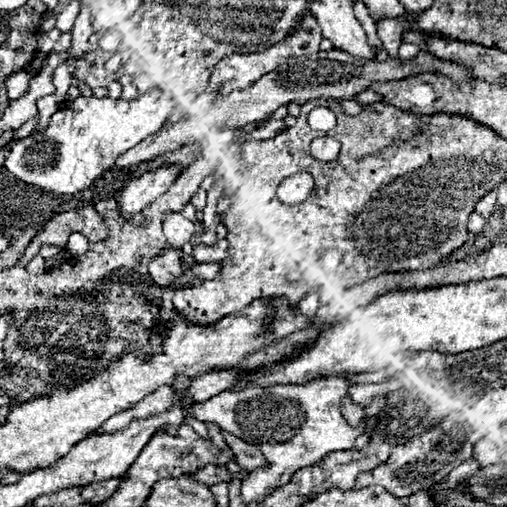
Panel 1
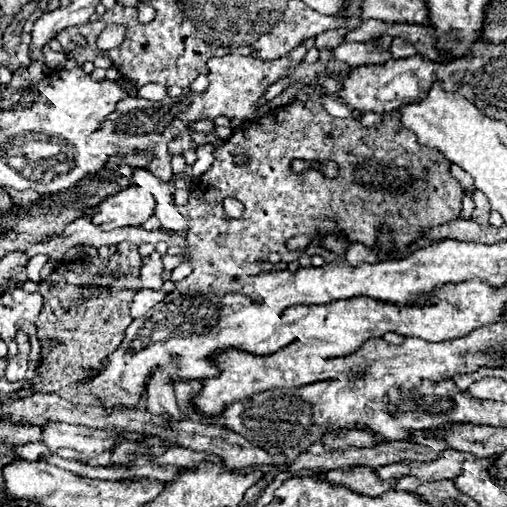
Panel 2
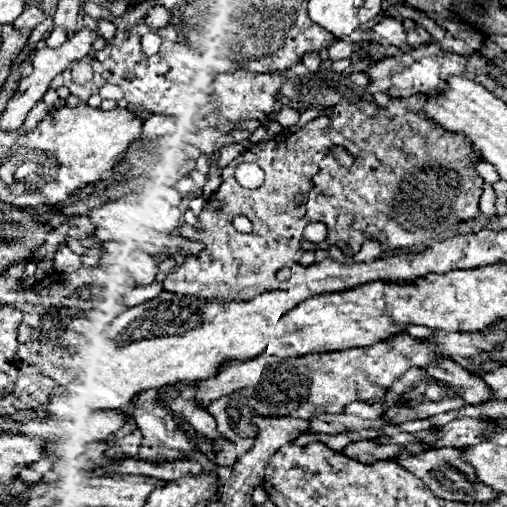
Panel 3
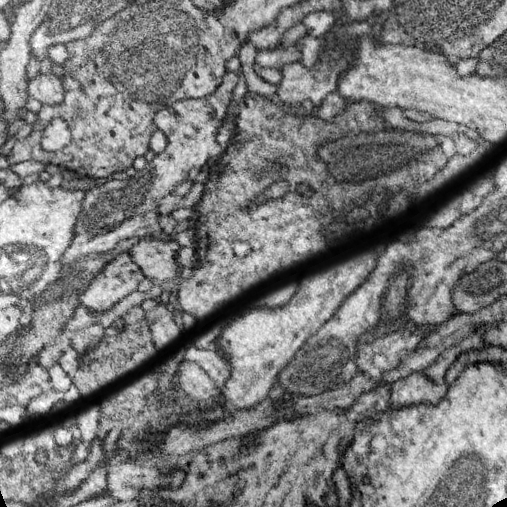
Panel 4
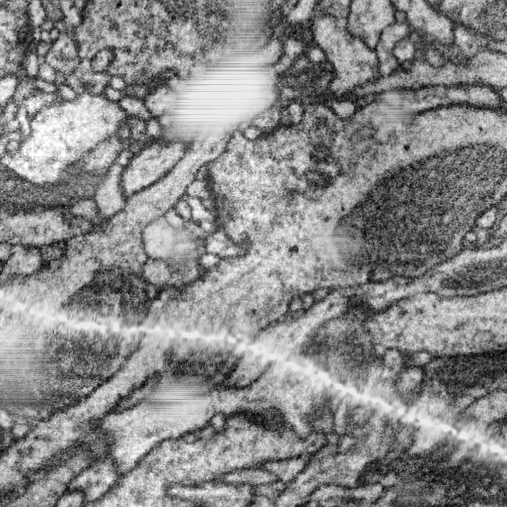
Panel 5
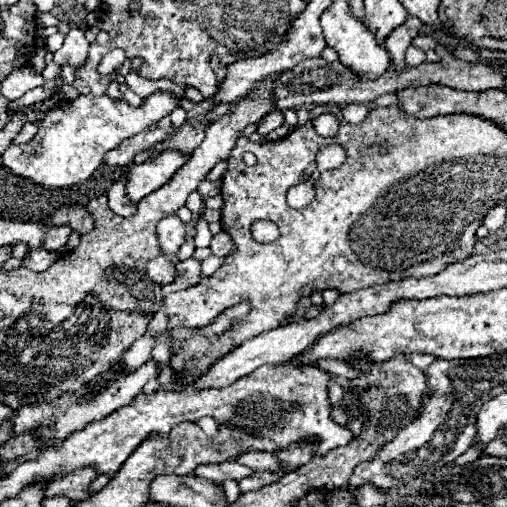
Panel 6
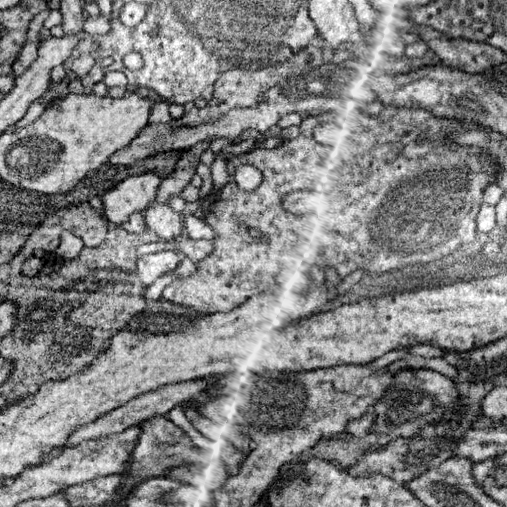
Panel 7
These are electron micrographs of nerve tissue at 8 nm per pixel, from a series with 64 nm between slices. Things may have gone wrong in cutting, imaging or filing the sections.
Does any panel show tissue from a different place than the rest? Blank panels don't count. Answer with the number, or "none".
none

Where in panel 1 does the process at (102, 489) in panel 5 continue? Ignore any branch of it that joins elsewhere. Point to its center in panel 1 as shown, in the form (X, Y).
(71, 498)

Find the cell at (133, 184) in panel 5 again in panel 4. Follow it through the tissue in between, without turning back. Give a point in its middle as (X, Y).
(121, 277)

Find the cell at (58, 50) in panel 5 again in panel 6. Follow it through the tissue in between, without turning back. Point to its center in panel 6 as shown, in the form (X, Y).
(74, 53)

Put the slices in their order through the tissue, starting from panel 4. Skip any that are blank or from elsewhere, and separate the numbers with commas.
4, 2, 3, 7, 1, 6, 5

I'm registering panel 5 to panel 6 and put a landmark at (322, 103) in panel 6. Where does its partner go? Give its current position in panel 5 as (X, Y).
(312, 100)

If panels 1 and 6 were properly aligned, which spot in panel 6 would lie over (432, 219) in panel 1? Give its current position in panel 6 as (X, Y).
(437, 225)

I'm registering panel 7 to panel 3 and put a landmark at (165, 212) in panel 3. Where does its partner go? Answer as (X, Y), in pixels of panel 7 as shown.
(166, 213)

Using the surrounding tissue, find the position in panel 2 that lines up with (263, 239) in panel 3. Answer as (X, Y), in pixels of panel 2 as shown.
(254, 223)

